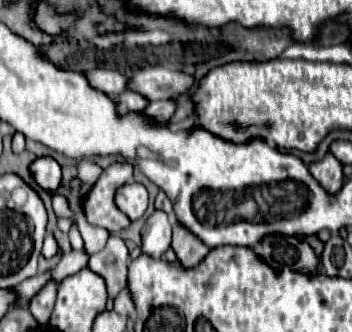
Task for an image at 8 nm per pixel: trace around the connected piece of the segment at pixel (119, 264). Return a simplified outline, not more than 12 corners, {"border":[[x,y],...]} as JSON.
{"border":[[117,235],[87,267],[105,279],[109,299],[127,285],[129,253]]}

